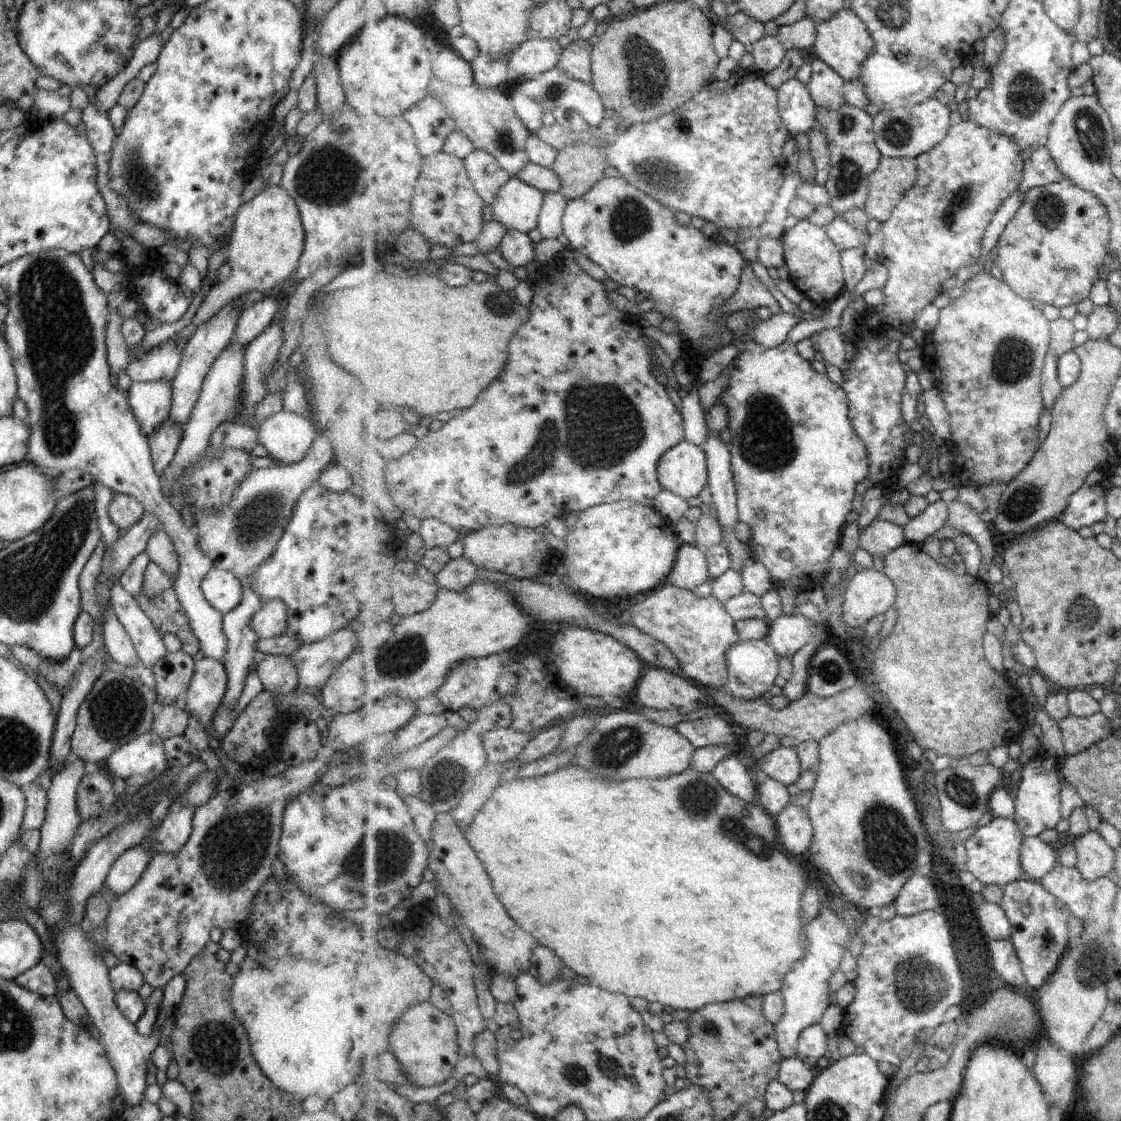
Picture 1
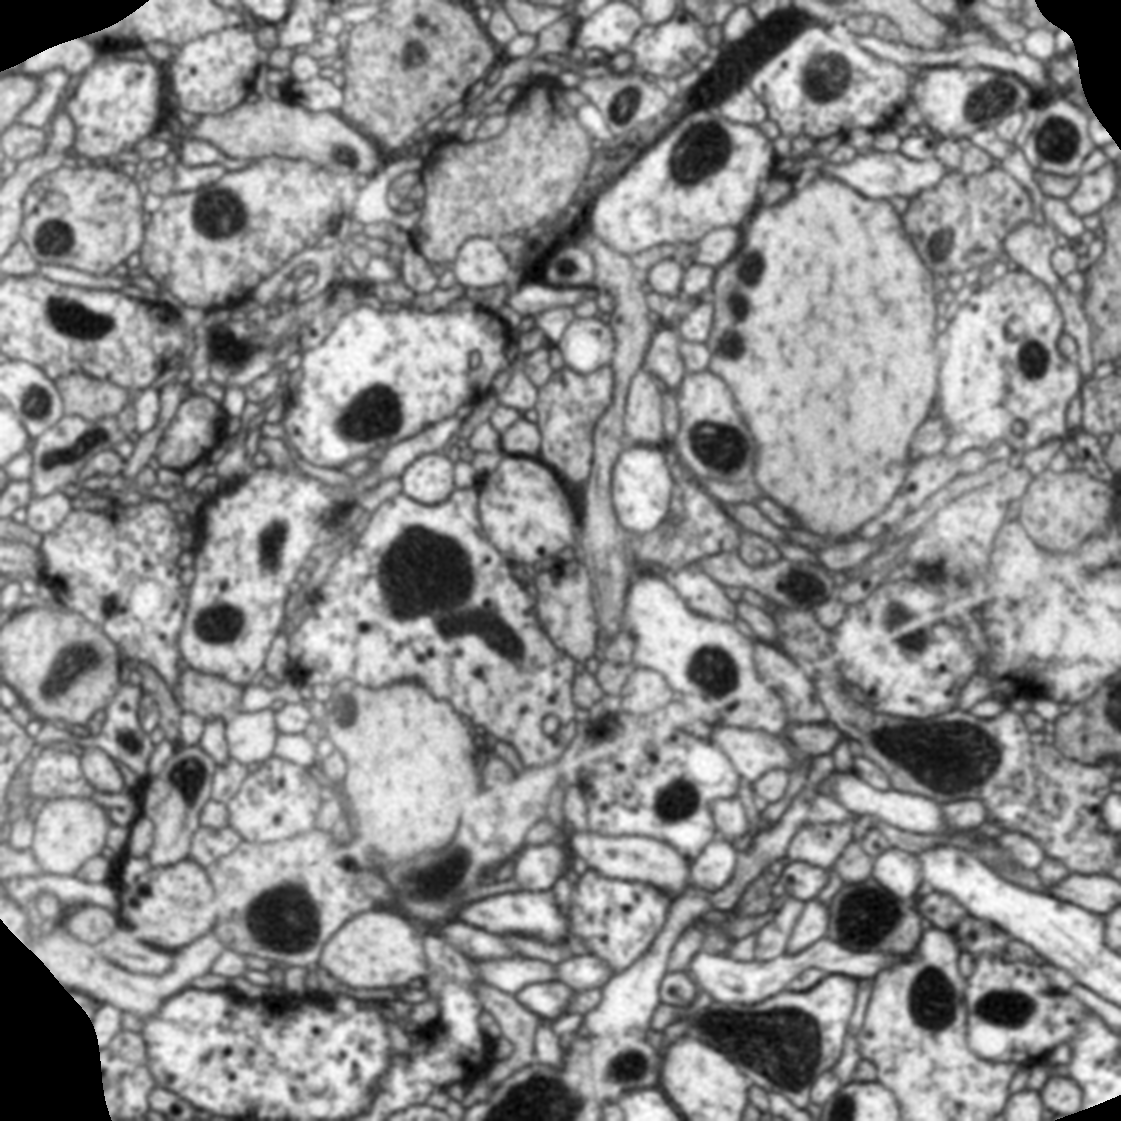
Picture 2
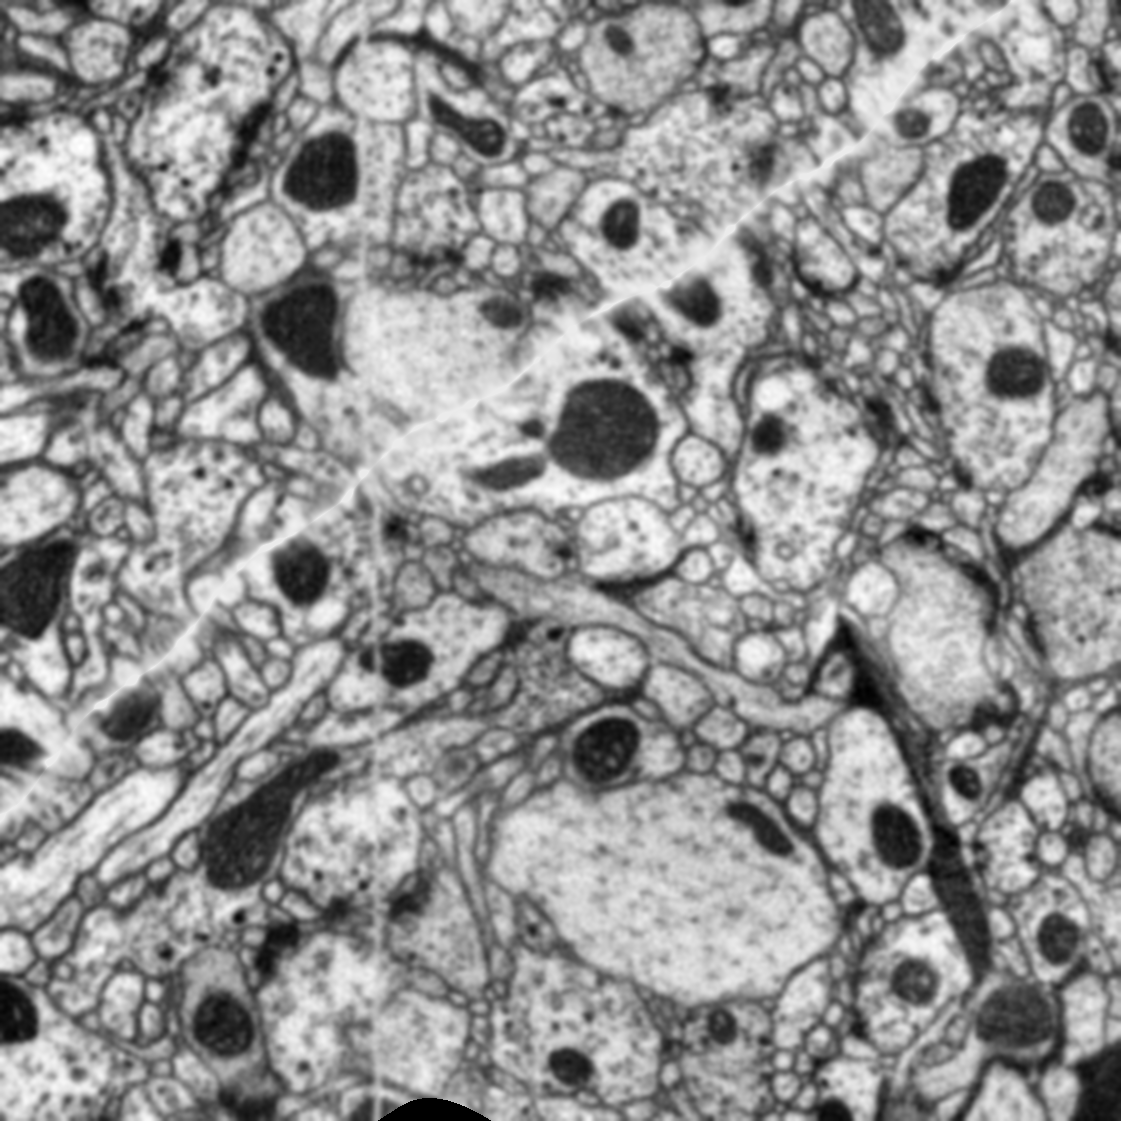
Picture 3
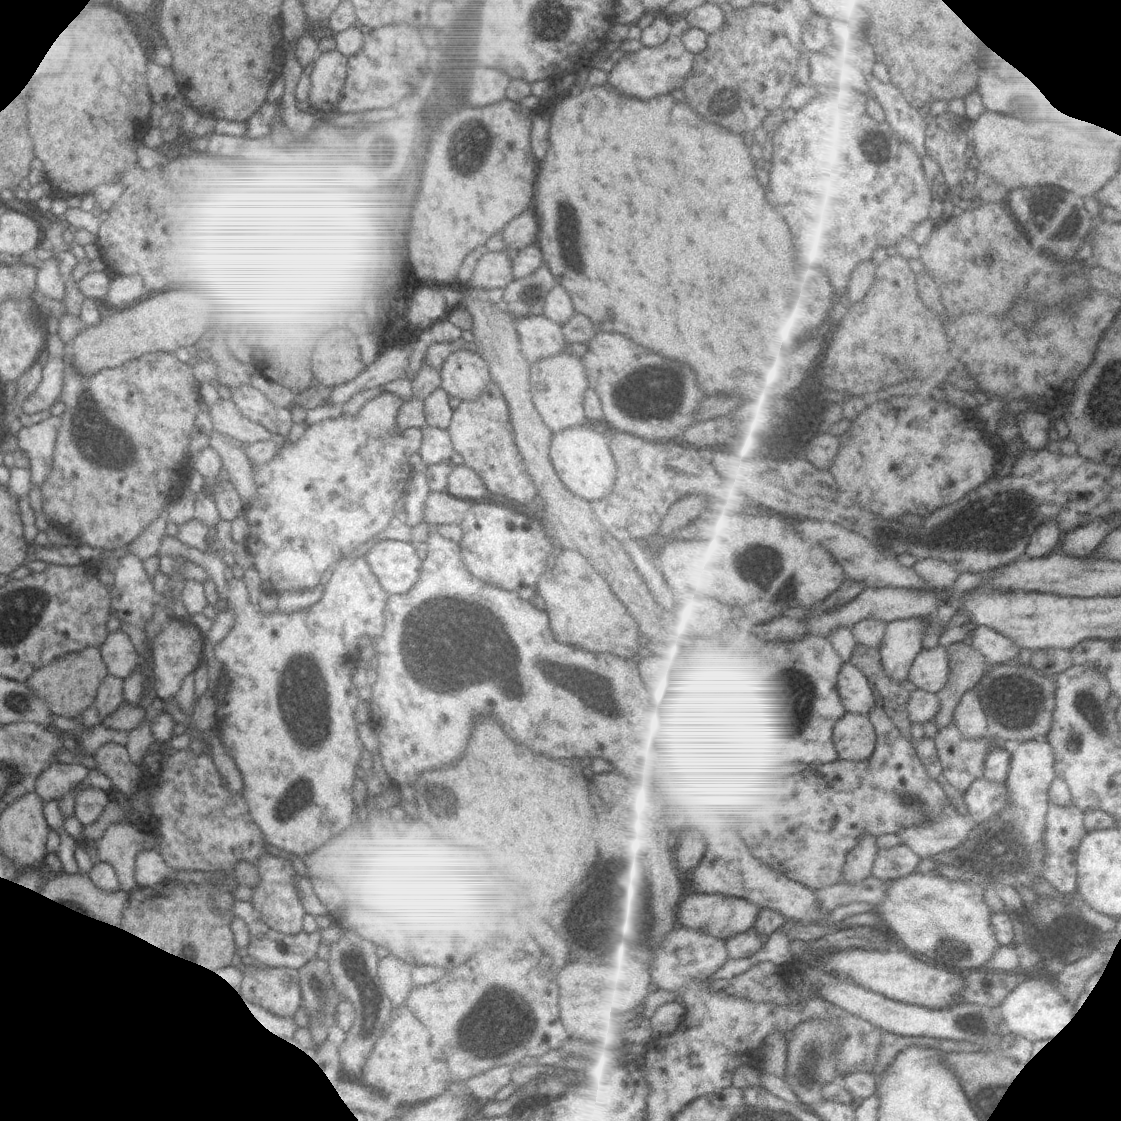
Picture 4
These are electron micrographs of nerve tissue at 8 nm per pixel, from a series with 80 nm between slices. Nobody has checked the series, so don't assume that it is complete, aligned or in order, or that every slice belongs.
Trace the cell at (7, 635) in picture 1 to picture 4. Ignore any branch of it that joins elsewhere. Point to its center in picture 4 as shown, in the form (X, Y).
(1008, 849)

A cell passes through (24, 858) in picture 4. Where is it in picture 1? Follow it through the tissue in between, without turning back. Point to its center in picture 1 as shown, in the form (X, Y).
(845, 43)

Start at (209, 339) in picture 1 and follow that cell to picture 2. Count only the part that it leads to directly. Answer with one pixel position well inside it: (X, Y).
(511, 976)

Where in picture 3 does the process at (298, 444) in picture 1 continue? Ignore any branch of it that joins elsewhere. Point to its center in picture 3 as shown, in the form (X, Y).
(277, 424)

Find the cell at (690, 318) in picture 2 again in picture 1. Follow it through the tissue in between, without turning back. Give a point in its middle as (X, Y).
(731, 773)

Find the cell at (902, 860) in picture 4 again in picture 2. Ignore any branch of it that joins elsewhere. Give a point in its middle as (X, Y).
(677, 989)

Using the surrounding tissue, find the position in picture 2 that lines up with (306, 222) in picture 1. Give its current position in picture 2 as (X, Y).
(340, 922)

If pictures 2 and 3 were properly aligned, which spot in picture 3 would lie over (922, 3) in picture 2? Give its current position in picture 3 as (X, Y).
(952, 1097)

